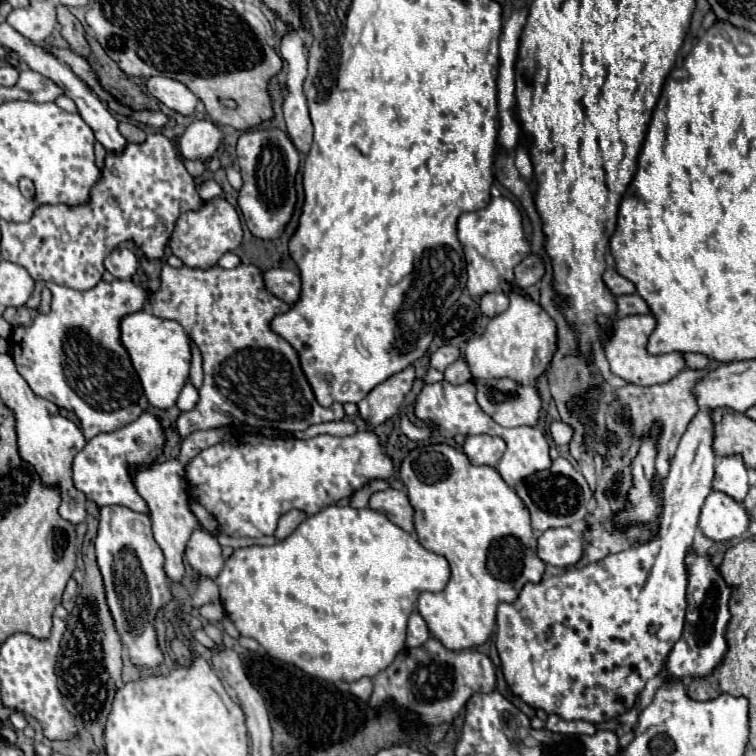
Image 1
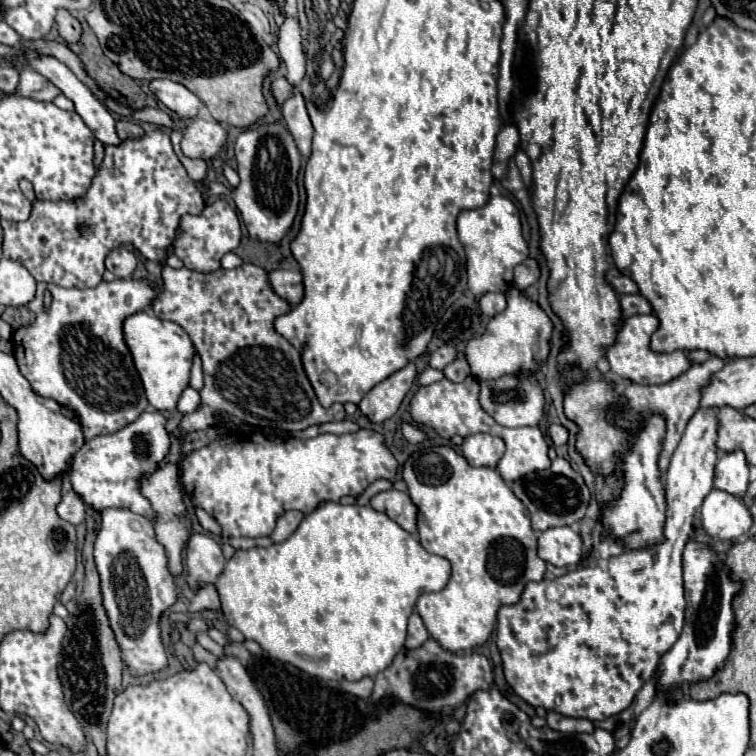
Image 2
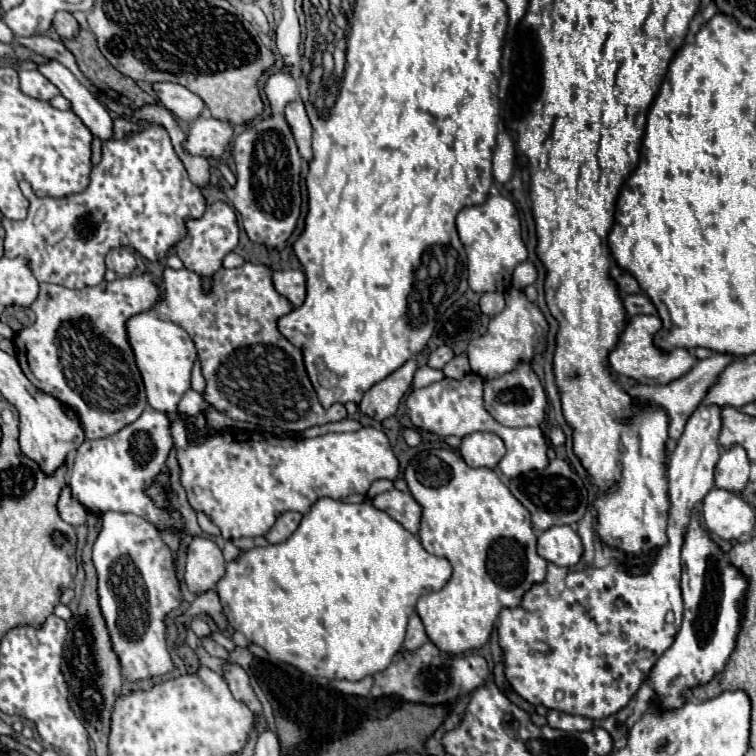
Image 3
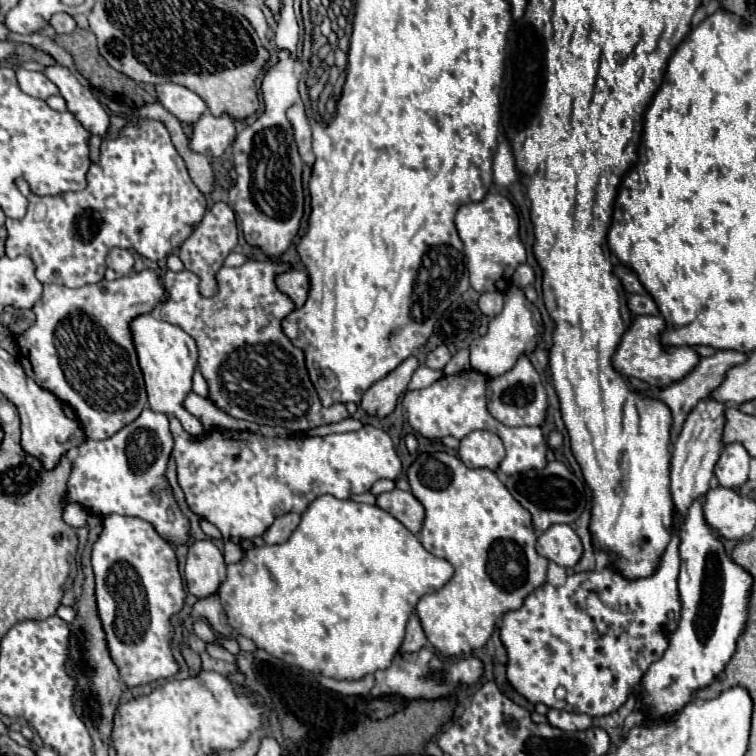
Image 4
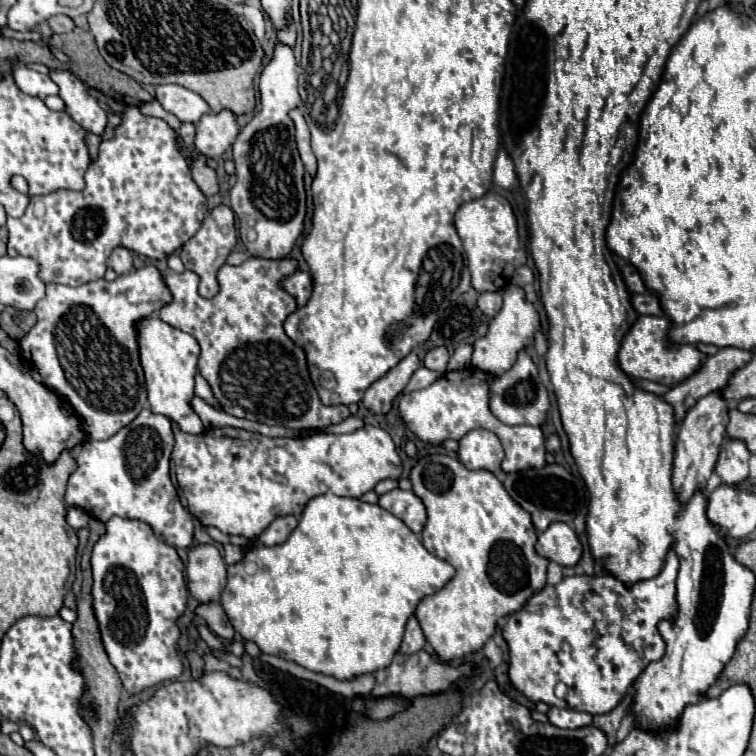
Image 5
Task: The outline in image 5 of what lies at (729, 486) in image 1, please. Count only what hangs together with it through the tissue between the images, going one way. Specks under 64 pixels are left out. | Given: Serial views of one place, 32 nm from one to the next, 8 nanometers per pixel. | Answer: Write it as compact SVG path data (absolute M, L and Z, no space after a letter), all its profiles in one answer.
M726 440L720 446L720 456L716 462L716 472L728 486L738 486L748 478L750 452L744 440Z

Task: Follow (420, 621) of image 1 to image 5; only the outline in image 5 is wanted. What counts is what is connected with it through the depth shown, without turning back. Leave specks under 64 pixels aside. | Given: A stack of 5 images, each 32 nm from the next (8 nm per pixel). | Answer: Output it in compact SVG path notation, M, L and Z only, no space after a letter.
M410 616L408 624L406 624L406 634L404 634L400 652L402 652L402 654L414 654L414 652L422 650L424 646L426 646L426 640L424 640L422 628L420 628L416 616Z

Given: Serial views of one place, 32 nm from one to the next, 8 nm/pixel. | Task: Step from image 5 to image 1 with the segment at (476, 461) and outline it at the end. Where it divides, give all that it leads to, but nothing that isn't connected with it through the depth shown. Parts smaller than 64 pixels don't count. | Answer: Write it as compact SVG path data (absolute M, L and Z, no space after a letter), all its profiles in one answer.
M478 434L478 436L468 436L462 446L464 454L474 466L496 466L506 450L506 444L498 436L488 436L488 434Z

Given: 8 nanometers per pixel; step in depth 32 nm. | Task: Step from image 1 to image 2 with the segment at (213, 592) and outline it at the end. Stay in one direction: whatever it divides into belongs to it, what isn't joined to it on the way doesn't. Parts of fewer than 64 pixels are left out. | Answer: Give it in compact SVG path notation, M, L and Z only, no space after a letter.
M204 586L196 592L194 600L190 602L190 608L188 612L190 614L196 614L196 612L202 612L202 610L214 610L214 612L220 612L220 600L218 600L218 592L214 586Z

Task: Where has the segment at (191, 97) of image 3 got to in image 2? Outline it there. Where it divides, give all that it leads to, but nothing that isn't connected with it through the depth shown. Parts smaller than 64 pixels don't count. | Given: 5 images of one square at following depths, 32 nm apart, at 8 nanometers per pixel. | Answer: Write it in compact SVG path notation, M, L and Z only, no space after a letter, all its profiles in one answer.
M152 80L150 90L156 94L156 98L172 112L176 112L184 120L192 120L198 116L202 100L192 94L186 86L172 82L172 80Z

